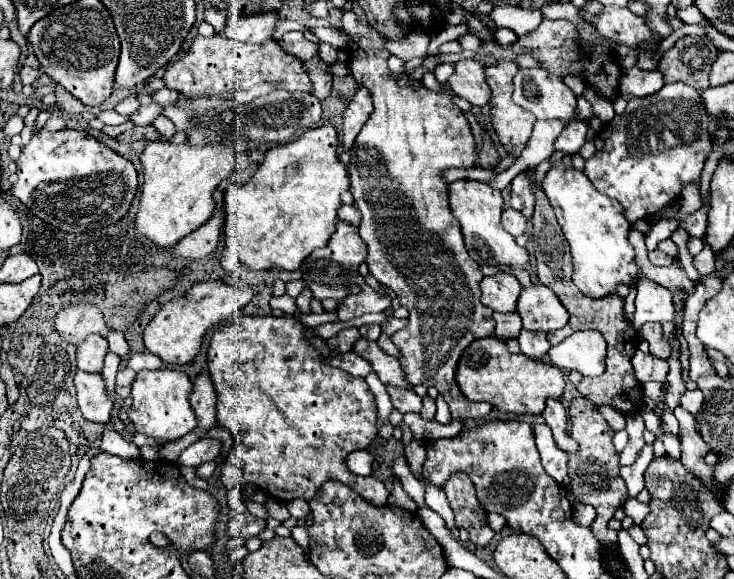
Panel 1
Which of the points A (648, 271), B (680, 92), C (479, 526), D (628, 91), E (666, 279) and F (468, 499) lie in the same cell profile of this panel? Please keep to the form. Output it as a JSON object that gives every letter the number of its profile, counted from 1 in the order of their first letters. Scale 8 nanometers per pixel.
{"A":1,"B":2,"C":3,"D":4,"E":1,"F":3}

